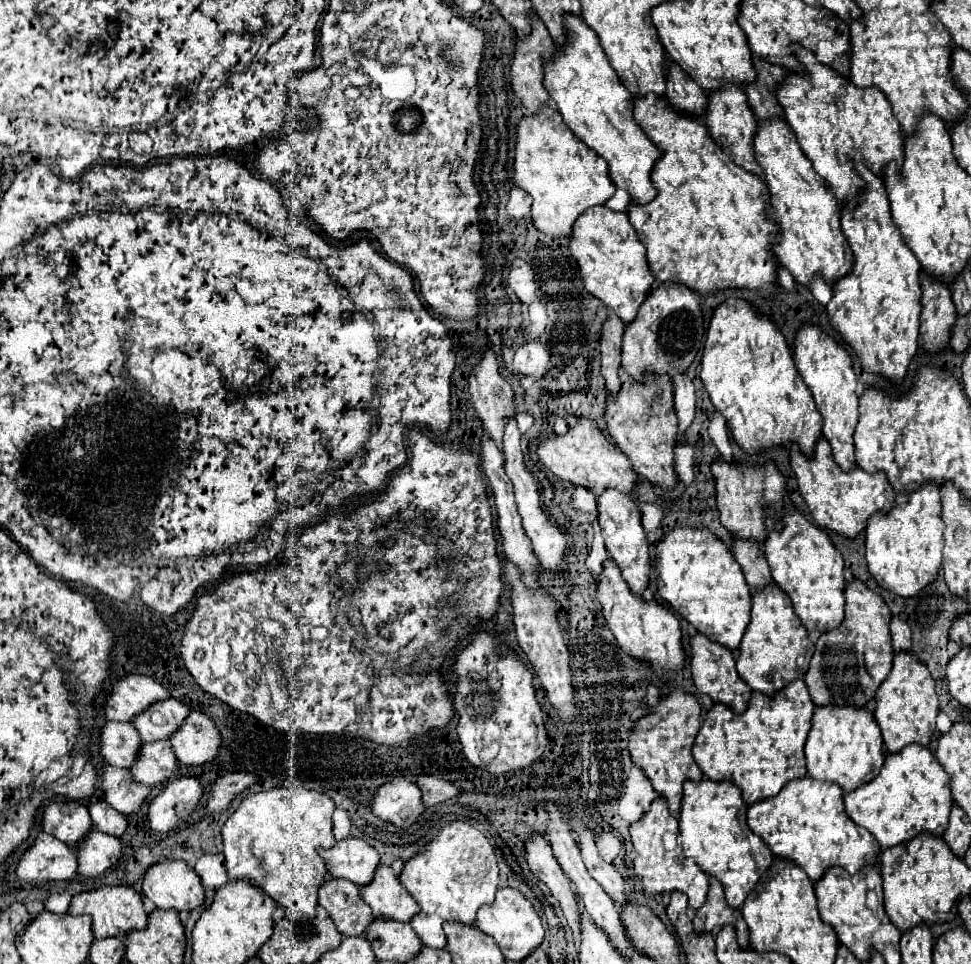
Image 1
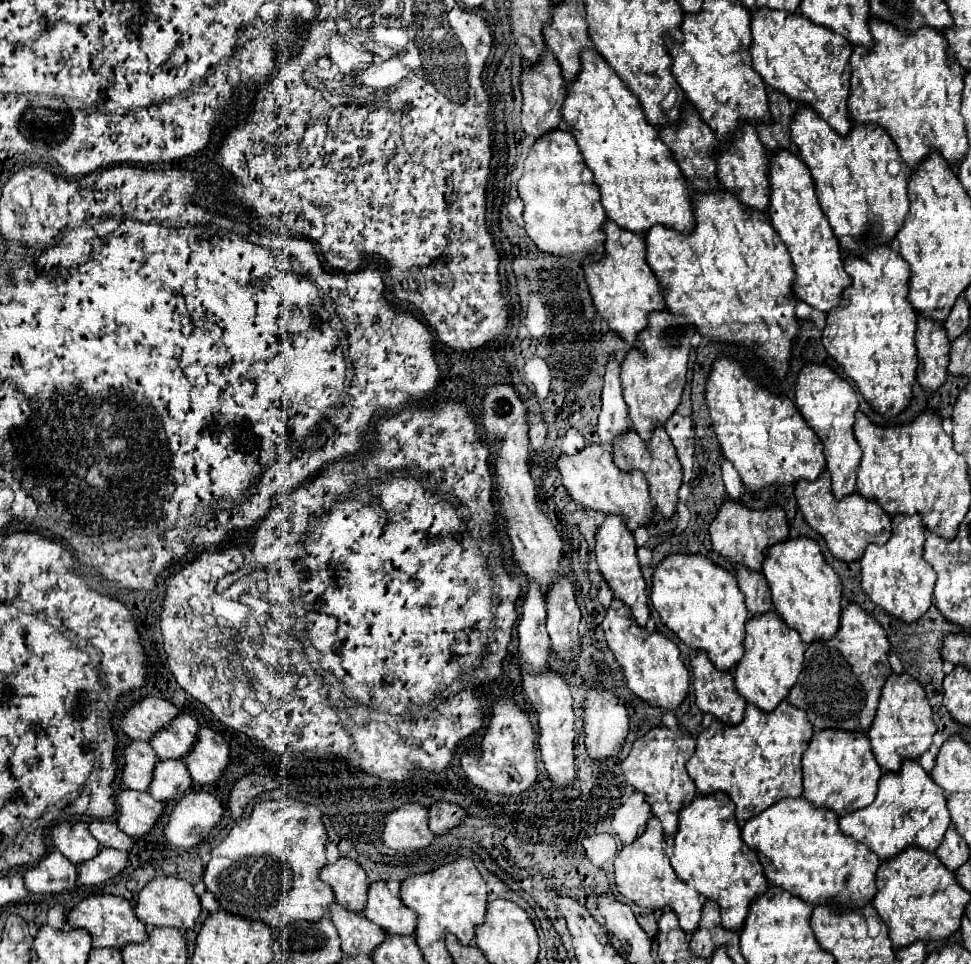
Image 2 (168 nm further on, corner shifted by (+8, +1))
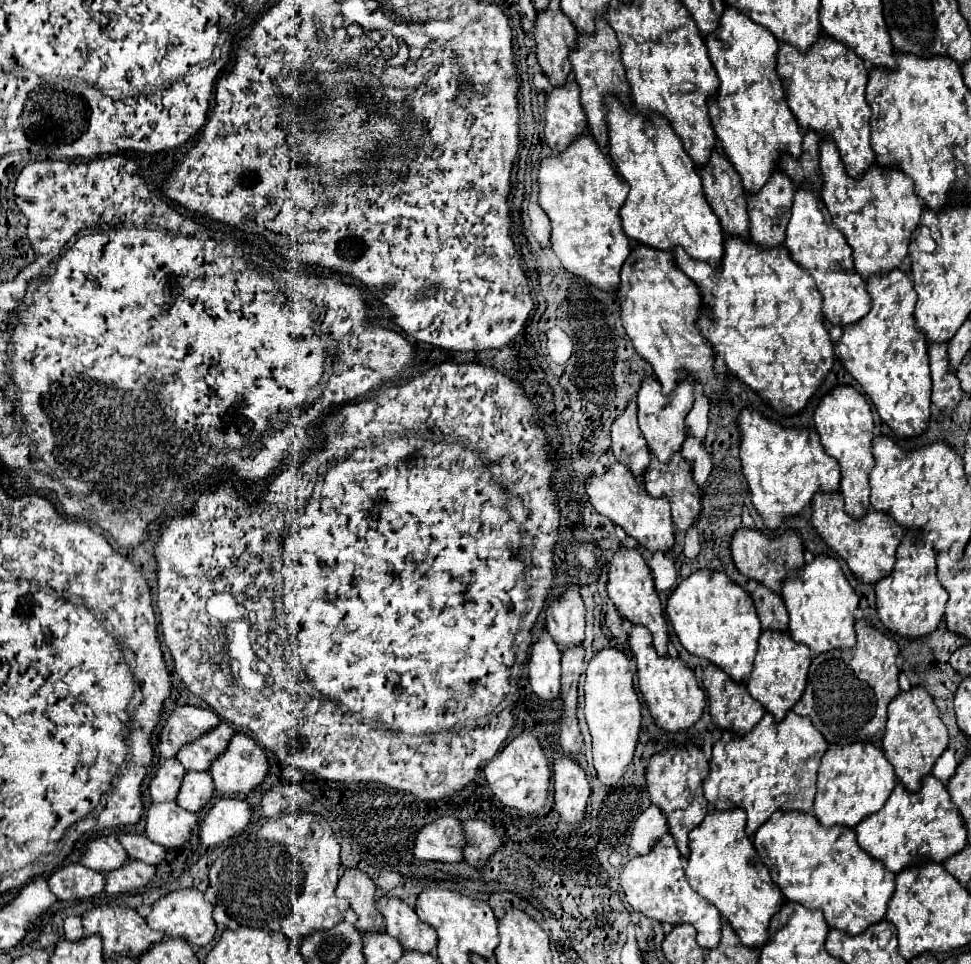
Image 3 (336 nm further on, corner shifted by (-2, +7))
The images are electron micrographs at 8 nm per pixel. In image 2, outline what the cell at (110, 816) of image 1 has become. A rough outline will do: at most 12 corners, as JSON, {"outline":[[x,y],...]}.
{"outline":[[94,820],[92,836],[108,848],[130,852],[134,840],[116,824]]}

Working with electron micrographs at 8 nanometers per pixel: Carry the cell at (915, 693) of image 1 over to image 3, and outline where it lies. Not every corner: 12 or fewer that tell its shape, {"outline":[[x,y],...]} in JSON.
{"outline":[[912,686],[888,706],[882,750],[918,790],[948,746],[930,694]]}

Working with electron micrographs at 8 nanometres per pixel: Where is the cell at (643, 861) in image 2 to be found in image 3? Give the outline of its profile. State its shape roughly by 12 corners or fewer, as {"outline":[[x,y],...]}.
{"outline":[[672,834],[632,858],[620,884],[626,902],[696,942],[720,940],[720,912],[684,878]]}

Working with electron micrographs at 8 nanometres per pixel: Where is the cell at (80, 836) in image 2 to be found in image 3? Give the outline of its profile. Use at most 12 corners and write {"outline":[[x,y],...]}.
{"outline":[[116,836],[84,844],[80,862],[96,872],[120,868],[128,860]]}

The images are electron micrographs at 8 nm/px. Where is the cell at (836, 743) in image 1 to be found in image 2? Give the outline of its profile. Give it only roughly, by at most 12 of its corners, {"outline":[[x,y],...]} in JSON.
{"outline":[[822,730],[804,798],[836,816],[874,802],[882,768],[860,732]]}

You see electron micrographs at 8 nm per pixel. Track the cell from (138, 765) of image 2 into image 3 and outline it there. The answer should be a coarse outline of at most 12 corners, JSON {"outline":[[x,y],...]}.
{"outline":[[160,758],[148,792],[154,802],[176,798],[184,768]]}

